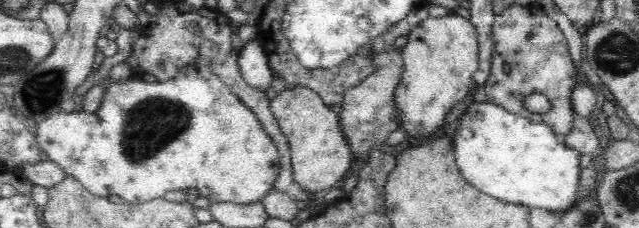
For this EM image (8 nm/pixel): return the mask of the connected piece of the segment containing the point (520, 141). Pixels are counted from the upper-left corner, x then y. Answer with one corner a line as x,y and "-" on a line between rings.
473,101
473,103
466,109
466,112
460,119
460,123
456,128
455,136
452,140
454,141
456,164
458,165
459,171
463,173
463,179
471,181
471,185
475,185
479,191
483,191
483,193
487,193
487,195
493,195
493,197
497,197
497,199
503,199
503,201
509,201
509,203
563,211
567,208
571,208
572,205
577,200
579,200
579,197
581,197
581,195
578,195
577,190
580,173
583,168
580,163
582,154
579,153
577,149
573,149
571,146
565,145
562,141
562,138
546,123
534,122
528,120
527,118
509,113
509,111
503,109
501,106
489,103
488,101

